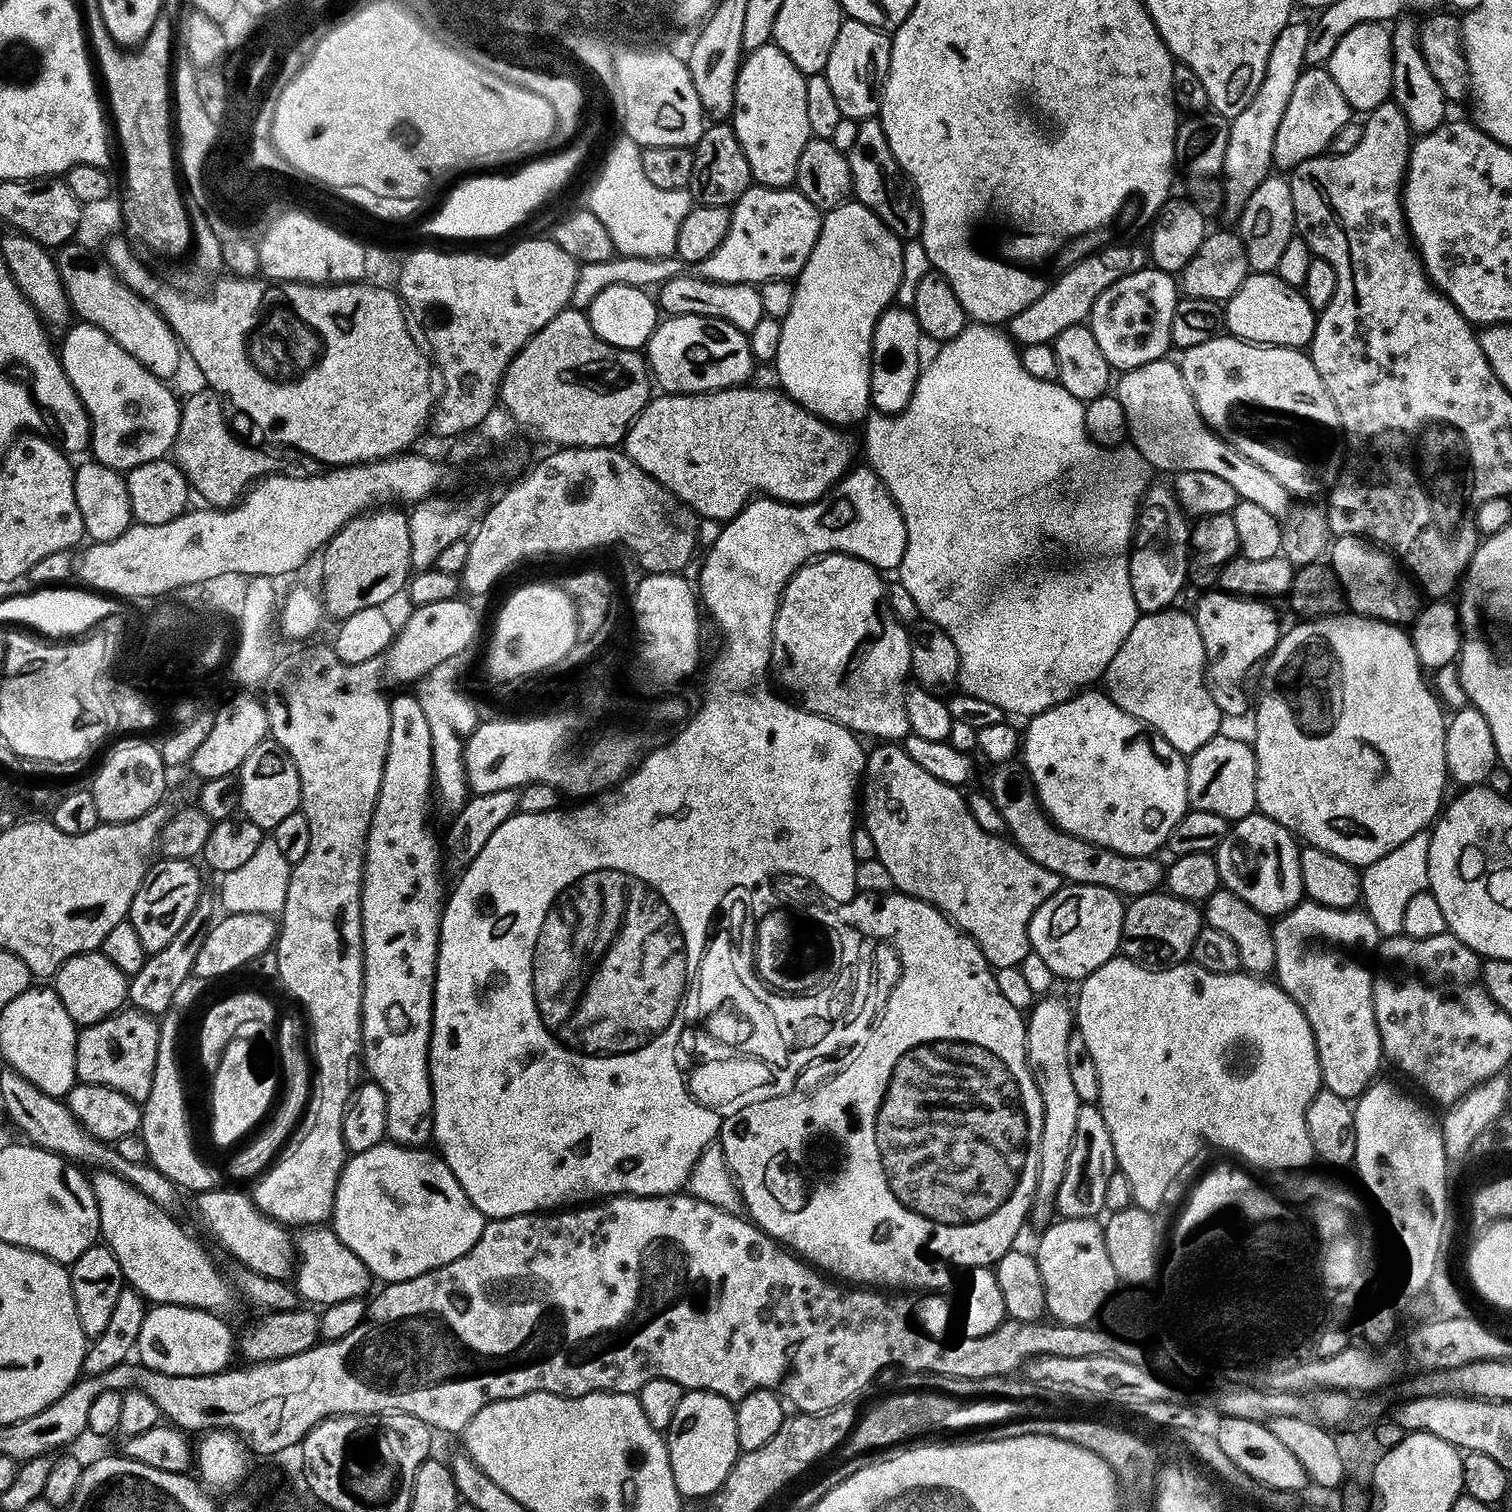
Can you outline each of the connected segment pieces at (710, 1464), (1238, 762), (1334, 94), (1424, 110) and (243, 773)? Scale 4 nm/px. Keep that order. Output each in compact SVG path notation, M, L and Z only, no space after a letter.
M685 1391L682 1402L678 1402L678 1410L674 1410L674 1422L670 1422L668 1427L666 1443L670 1458L670 1470L674 1474L674 1482L678 1486L681 1497L707 1498L715 1494L724 1485L724 1479L730 1474L740 1452L738 1430L736 1429L736 1409L733 1401L713 1392Z
M1217 734L1187 757L1188 807L1191 810L1210 810L1222 814L1230 822L1253 815L1256 806L1256 749L1251 743L1236 736Z
M1305 67L1294 86L1294 94L1290 94L1286 114L1282 114L1282 122L1274 134L1273 165L1277 169L1291 170L1310 158L1325 155L1332 147L1334 134L1338 134L1338 130L1342 130L1353 116L1353 108L1346 102L1342 90L1338 90L1338 82L1334 82L1327 67Z
M1400 18L1391 25L1392 37L1392 90L1391 99L1406 114L1406 122L1413 133L1432 132L1439 124L1445 123L1444 107L1446 101L1442 94L1442 86L1434 82L1434 74L1430 74L1430 66L1426 66L1426 58L1422 58L1420 49L1420 30L1417 21Z
M271 738L250 750L240 767L238 783L239 811L265 830L276 828L286 814L294 814L301 807L298 770L288 757L288 751Z

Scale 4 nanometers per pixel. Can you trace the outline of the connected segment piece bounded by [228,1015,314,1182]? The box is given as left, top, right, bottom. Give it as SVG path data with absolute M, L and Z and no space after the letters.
M281 1015L279 1017L280 1064L284 1067L284 1101L281 1104L279 1101L275 1105L274 1111L271 1113L271 1116L273 1115L272 1121L270 1121L270 1116L267 1123L243 1145L245 1148L237 1156L229 1158L228 1176L232 1180L249 1180L249 1182L252 1182L263 1176L272 1167L285 1144L288 1143L292 1131L300 1123L300 1118L304 1114L304 1108L310 1099L310 1081L313 1079L314 1072L310 1067L309 1053L306 1051L306 1028L301 1021L300 1024L296 1020L291 1020L288 1016Z

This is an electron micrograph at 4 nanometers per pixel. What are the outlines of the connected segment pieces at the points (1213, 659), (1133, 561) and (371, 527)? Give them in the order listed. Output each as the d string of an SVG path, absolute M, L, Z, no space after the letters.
M1219 590L1205 592L1208 593L1197 602L1194 615L1206 650L1210 687L1225 717L1240 716L1248 708L1248 688L1250 692L1254 673L1267 656L1275 653L1282 627L1271 603L1231 596Z
M1149 487L1138 509L1134 543L1128 554L1130 586L1141 613L1163 612L1190 580L1190 524L1171 487Z
M378 508L371 511L369 514L361 514L352 520L348 520L346 526L338 532L338 534L331 537L325 544L320 559L322 558L322 588L320 590L322 595L322 603L325 613L330 617L334 616L336 620L341 620L354 614L357 610L366 608L377 608L387 605L387 601L392 599L399 591L400 593L405 589L407 582L412 572L412 559L410 558L410 532L409 532L409 517L396 510L395 508Z

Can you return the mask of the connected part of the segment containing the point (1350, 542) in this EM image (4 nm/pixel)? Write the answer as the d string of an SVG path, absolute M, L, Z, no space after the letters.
M1338 536L1331 541L1330 556L1331 552L1330 567L1343 589L1347 607L1352 607L1349 609L1353 613L1387 620L1397 626L1407 625L1415 617L1418 611L1417 593L1401 565L1383 547L1373 546L1359 536Z

